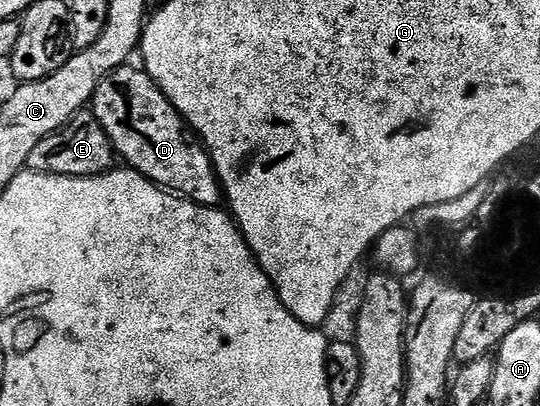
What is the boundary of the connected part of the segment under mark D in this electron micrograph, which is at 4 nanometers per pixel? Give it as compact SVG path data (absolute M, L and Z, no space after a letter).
M132 67L115 68L112 75L96 87L96 93L92 95L90 101L91 111L104 133L108 135L108 140L118 153L119 159L121 156L131 171L169 192L175 192L186 200L204 204L208 208L217 207L222 200L222 189L220 180L216 177L216 167L208 157L207 148L193 135L188 125L184 123L180 111L168 101L166 94L148 77L143 67Z

